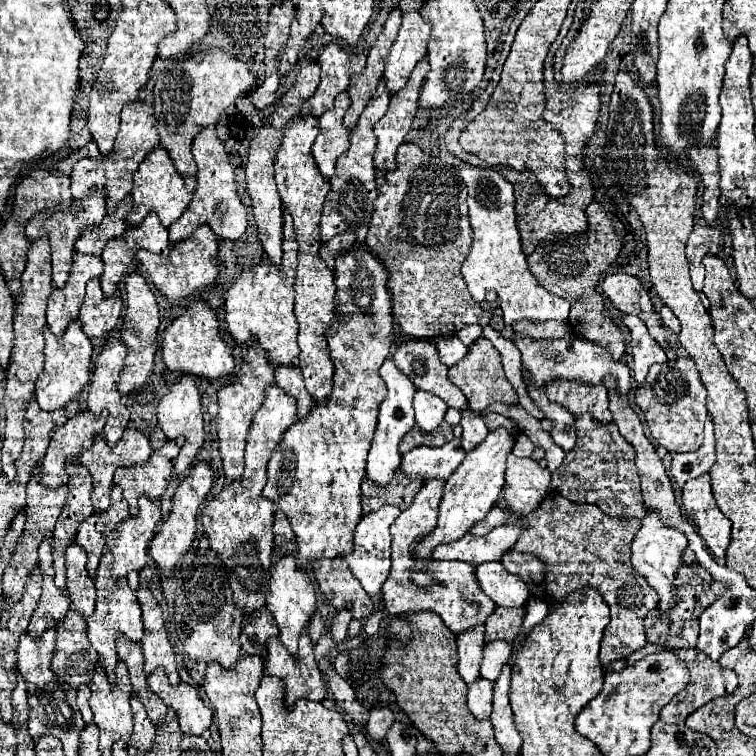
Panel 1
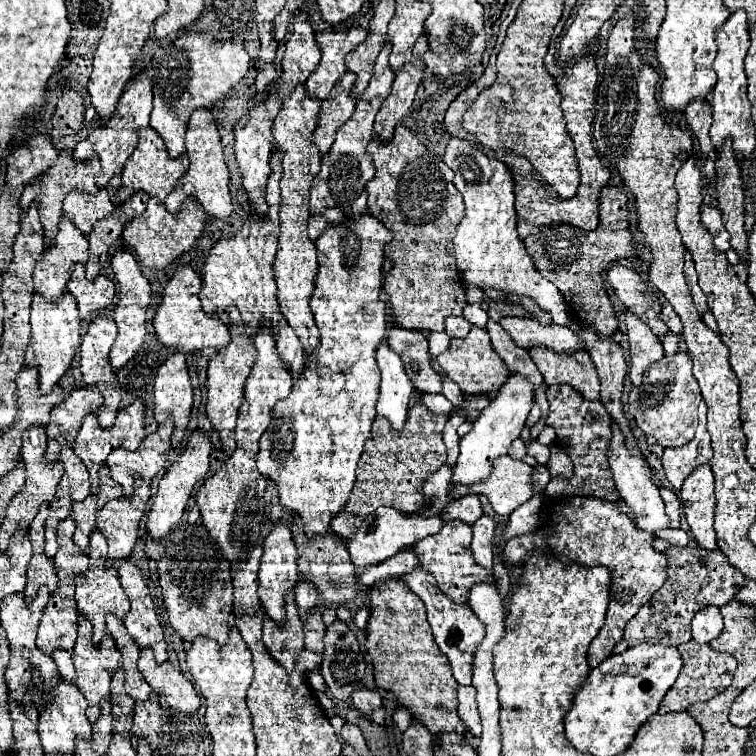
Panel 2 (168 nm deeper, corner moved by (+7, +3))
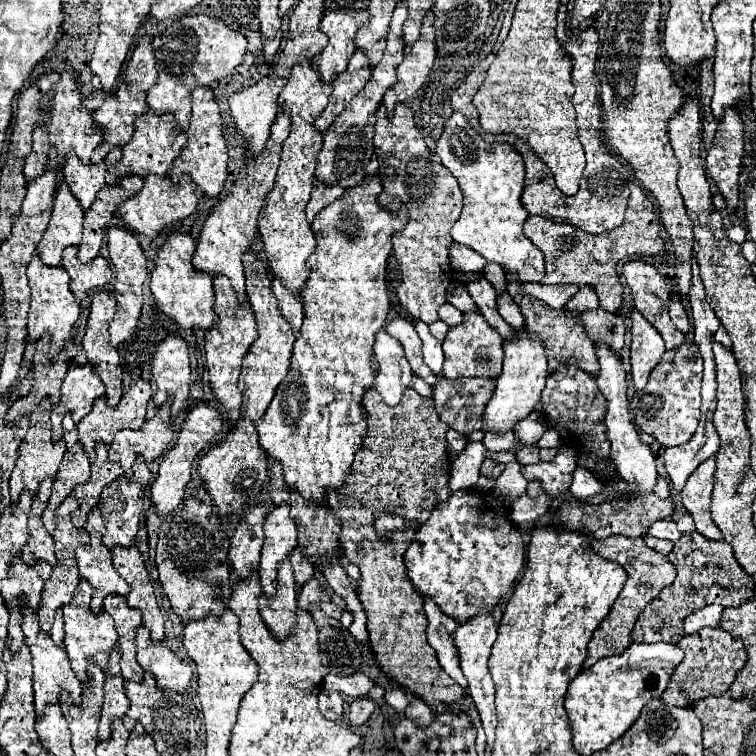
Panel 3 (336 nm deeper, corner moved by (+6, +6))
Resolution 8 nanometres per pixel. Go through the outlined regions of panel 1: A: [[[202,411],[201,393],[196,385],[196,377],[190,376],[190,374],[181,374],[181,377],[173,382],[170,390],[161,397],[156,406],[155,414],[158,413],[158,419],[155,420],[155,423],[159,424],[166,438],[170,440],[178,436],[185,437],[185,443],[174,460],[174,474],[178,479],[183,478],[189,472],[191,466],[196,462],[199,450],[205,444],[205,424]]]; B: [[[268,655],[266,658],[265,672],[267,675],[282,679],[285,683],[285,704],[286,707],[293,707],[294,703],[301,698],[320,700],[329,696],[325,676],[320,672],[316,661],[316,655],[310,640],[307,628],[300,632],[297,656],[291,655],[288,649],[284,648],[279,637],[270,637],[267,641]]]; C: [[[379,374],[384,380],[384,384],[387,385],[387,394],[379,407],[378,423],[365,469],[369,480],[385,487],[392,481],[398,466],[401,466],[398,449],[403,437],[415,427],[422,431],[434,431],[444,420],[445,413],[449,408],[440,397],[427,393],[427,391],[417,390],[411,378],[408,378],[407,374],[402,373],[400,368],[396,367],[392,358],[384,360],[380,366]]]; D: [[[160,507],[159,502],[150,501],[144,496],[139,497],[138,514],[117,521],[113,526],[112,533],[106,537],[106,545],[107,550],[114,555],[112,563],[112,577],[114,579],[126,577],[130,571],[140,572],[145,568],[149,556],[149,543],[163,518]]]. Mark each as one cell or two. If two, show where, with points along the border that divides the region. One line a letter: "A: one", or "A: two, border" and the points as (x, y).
A: one
B: one
C: two, border (417, 390), (412, 397), (414, 423), (416, 426)
D: one

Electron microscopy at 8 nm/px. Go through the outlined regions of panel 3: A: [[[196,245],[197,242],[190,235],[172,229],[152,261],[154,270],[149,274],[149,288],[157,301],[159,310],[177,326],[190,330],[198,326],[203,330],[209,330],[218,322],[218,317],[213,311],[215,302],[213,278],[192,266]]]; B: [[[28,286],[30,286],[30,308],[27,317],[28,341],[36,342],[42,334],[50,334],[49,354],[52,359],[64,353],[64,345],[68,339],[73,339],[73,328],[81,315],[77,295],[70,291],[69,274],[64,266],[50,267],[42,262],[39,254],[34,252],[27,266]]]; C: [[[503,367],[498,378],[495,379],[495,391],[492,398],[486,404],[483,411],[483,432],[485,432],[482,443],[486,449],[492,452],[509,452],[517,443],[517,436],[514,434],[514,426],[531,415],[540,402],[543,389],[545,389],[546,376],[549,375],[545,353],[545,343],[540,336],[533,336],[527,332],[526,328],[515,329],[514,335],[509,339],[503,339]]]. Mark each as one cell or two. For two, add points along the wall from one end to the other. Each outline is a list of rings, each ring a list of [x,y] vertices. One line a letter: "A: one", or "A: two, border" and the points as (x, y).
A: one
B: one
C: two, border (512, 430), (504, 430), (501, 433), (490, 430), (485, 433)

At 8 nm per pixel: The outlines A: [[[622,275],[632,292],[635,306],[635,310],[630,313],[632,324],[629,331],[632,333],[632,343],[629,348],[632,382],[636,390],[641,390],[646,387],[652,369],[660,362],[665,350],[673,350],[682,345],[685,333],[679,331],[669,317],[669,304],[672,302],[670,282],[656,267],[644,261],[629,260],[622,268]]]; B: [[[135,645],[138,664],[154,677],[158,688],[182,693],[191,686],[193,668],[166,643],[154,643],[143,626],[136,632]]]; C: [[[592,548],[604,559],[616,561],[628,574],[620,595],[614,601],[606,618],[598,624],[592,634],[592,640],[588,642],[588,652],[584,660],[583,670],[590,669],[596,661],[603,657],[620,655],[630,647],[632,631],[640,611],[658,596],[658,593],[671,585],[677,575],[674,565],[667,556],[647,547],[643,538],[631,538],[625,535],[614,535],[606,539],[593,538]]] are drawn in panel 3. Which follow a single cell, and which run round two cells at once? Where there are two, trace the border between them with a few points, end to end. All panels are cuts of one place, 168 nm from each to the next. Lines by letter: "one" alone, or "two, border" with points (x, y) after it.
A: two, border (635, 310), (660, 335), (665, 349)
B: one
C: one

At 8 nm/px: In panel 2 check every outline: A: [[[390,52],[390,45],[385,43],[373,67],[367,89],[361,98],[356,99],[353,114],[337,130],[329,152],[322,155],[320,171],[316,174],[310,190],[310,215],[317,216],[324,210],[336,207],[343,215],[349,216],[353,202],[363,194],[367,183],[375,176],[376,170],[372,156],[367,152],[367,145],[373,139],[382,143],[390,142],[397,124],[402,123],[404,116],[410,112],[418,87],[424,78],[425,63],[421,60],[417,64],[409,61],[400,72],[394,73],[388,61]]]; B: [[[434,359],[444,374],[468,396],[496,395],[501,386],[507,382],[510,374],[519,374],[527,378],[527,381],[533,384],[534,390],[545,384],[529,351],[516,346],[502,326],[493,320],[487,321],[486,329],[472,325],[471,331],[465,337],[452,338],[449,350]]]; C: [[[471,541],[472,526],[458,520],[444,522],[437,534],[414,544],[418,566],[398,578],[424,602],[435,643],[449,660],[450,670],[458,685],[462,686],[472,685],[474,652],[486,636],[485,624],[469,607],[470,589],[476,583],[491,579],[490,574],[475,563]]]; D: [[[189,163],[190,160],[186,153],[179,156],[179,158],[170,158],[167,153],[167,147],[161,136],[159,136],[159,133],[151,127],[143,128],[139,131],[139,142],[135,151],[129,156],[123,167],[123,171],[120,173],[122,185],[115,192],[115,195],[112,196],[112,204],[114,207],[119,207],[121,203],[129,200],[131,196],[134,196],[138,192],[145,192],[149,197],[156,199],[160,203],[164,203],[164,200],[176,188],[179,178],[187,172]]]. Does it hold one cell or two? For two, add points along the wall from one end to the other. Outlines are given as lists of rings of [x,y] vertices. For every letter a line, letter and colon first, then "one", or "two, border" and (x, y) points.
A: two, border (396, 73), (391, 82), (389, 93), (382, 100), (375, 114), (372, 123), (374, 138)
B: two, border (486, 328), (490, 344), (510, 373)
C: two, border (418, 565), (432, 575), (436, 586), (447, 596), (454, 601), (467, 601)
D: one

